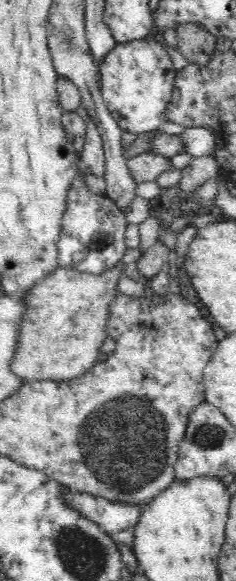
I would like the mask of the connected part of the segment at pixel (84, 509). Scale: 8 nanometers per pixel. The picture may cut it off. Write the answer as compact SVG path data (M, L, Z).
M67 490L65 497L69 499L73 507L96 522L102 531L112 535L134 527L144 508L122 502L111 502L109 499L86 492Z

